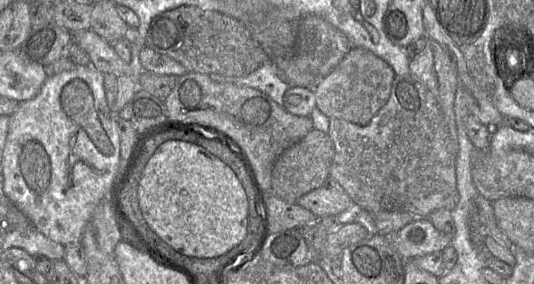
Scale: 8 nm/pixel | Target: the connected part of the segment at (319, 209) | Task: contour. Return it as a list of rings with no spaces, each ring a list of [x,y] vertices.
[[[331,176],[326,179],[321,187],[301,196],[297,203],[318,218],[327,215],[336,216],[355,206],[344,188]]]

